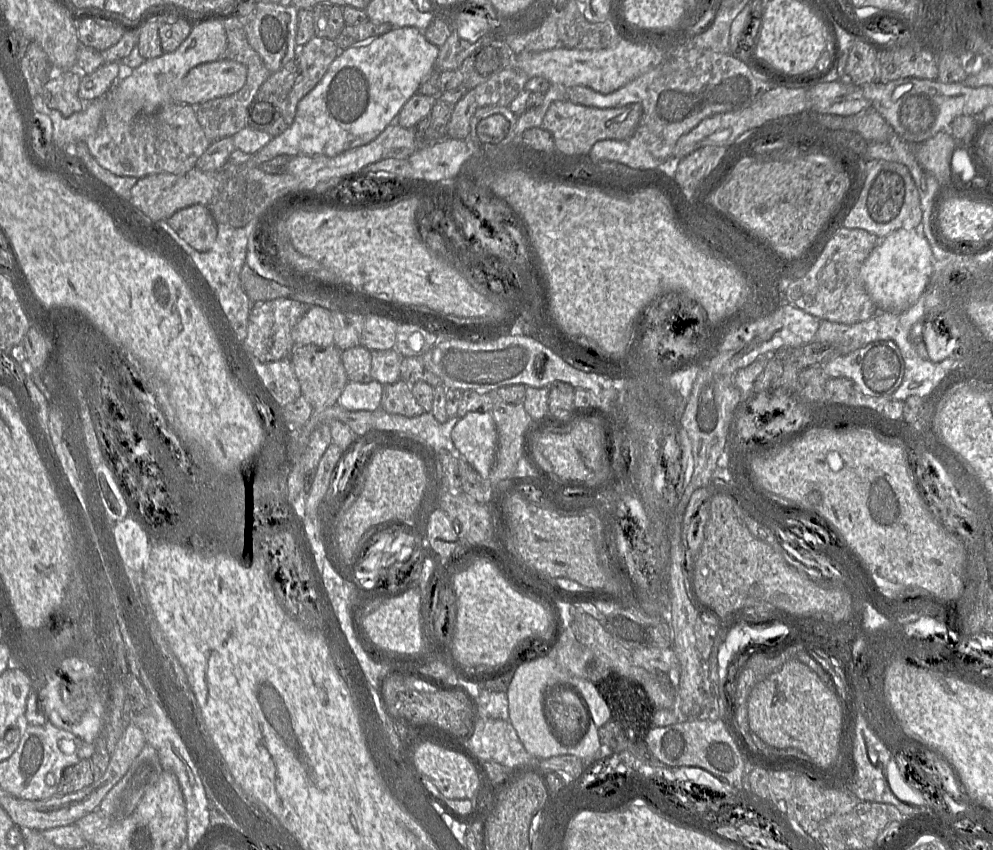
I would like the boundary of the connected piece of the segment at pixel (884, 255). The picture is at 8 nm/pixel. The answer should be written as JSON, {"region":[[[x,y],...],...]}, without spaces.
{"region":[[[921,224],[916,229],[899,229],[888,234],[860,267],[863,286],[879,311],[902,312],[912,306],[927,288],[932,275],[932,250],[921,233]]]}

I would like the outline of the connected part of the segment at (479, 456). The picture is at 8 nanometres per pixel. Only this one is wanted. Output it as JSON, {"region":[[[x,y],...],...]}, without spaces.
{"region":[[[468,412],[451,432],[458,457],[463,457],[484,479],[495,461],[497,429],[491,412]]]}

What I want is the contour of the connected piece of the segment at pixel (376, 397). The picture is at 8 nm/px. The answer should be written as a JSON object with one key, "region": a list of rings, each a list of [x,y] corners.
{"region":[[[376,380],[348,382],[337,403],[349,411],[375,411],[380,408],[382,392],[383,384]]]}

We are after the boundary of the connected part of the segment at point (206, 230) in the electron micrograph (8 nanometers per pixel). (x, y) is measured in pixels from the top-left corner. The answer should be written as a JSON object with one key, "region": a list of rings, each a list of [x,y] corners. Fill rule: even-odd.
{"region":[[[203,204],[179,209],[167,219],[167,223],[198,251],[209,250],[217,236],[217,223],[209,208]]]}

